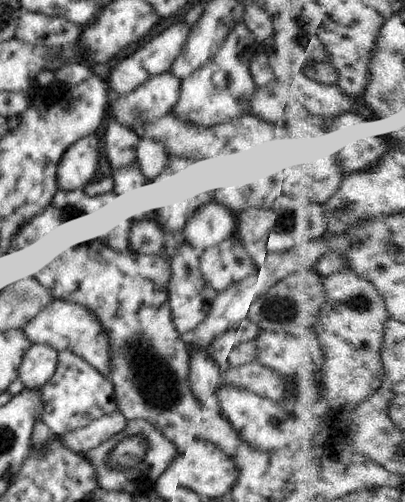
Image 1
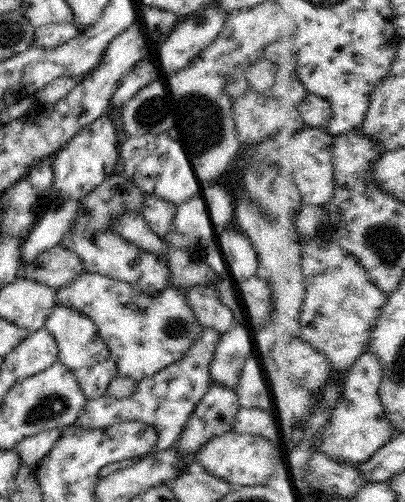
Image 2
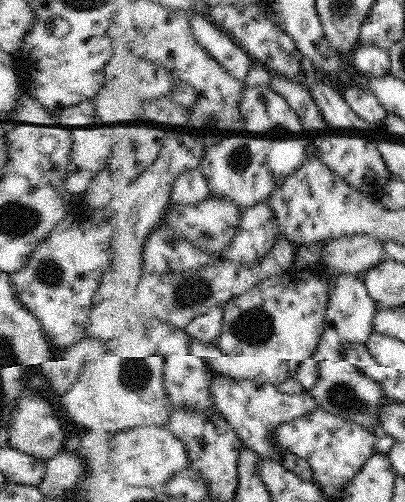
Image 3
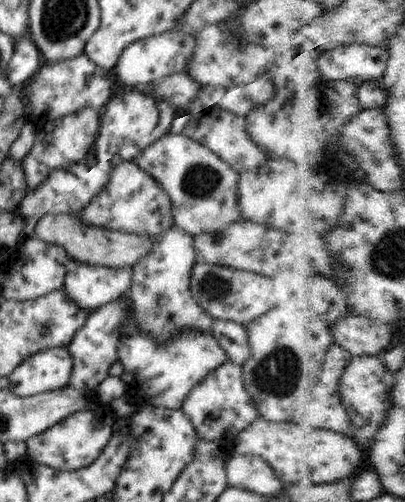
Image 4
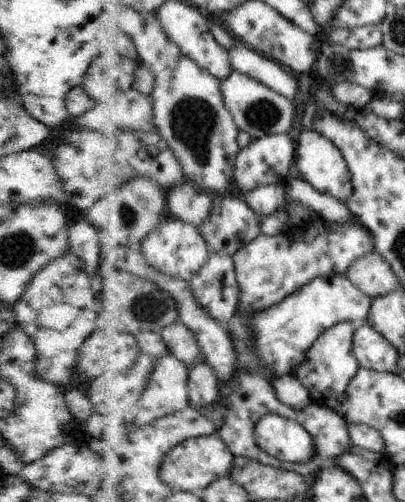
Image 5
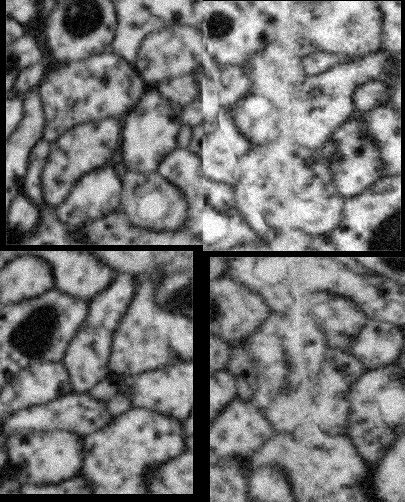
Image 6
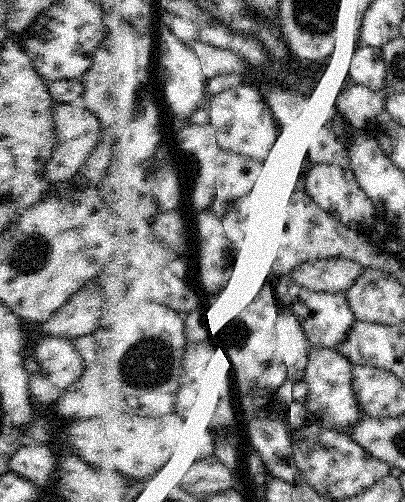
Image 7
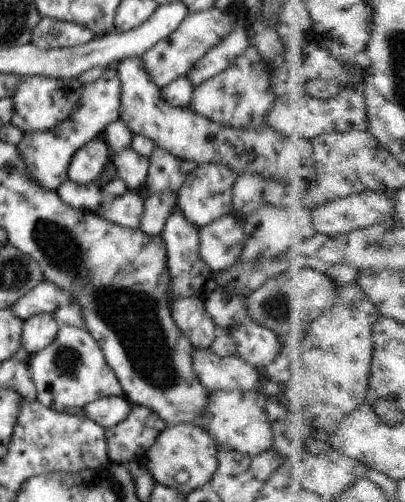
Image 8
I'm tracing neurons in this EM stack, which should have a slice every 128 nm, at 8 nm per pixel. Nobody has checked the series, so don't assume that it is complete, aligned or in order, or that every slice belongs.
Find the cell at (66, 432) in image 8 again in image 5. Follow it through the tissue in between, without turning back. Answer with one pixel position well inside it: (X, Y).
(373, 471)

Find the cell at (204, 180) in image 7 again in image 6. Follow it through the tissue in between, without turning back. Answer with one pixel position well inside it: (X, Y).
(208, 217)

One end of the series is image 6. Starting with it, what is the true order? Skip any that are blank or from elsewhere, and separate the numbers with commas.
6, 4, 7, 3, 2, 5, 1, 8

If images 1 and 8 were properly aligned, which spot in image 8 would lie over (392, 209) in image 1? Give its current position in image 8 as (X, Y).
(386, 213)

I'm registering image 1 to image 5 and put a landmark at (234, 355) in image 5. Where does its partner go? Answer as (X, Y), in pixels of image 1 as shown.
(173, 378)

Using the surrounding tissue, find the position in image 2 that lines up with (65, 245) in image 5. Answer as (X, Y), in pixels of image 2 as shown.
(329, 248)

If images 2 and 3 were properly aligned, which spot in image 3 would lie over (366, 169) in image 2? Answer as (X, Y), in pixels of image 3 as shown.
(42, 161)

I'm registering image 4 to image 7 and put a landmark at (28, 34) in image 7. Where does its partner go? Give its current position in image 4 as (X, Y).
(391, 41)

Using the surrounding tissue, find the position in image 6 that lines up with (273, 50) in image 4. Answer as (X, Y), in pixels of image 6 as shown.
(275, 35)

